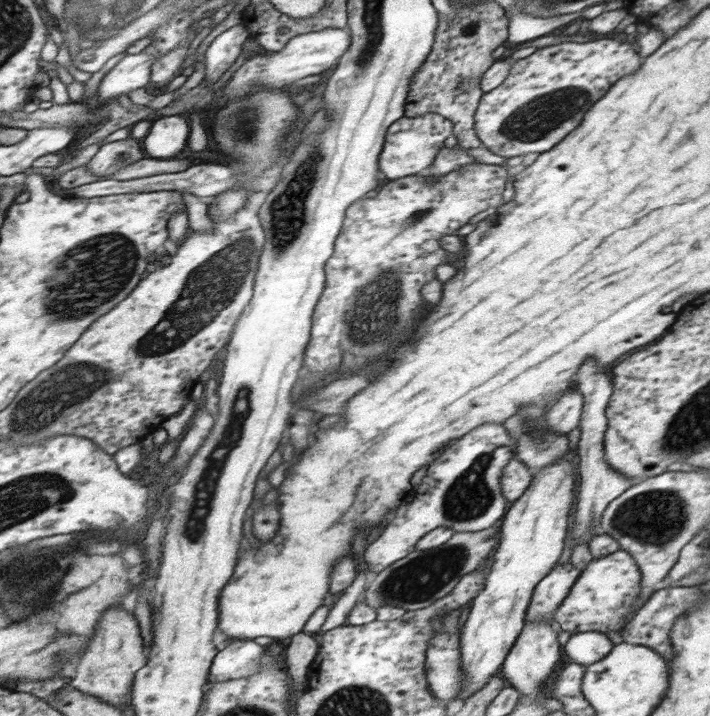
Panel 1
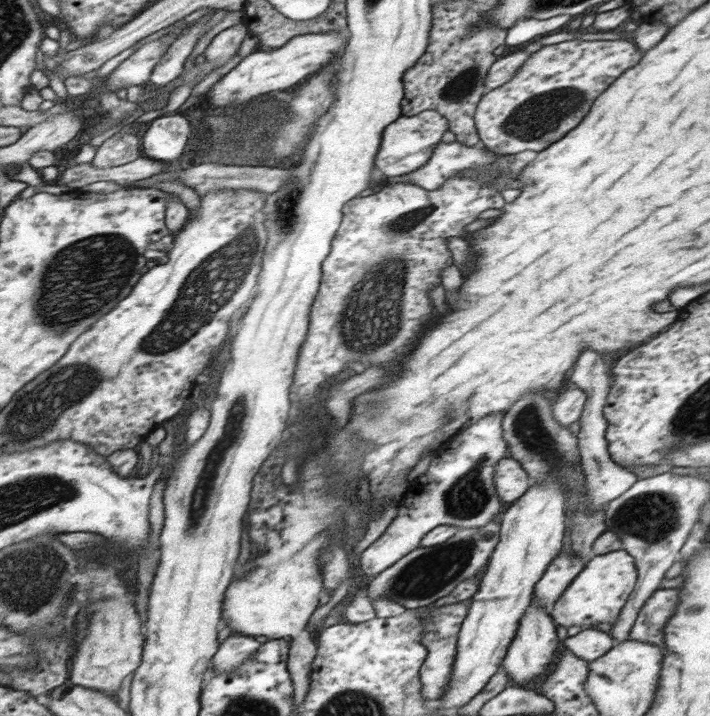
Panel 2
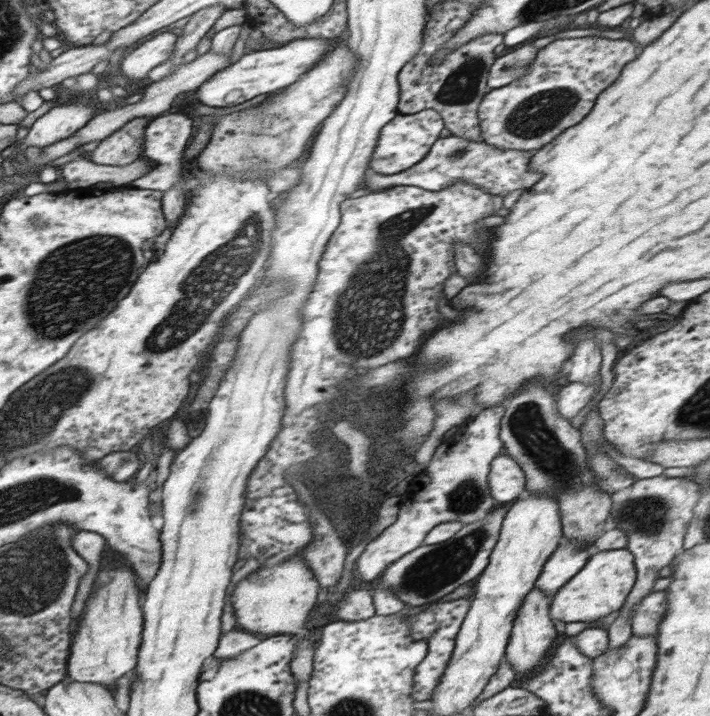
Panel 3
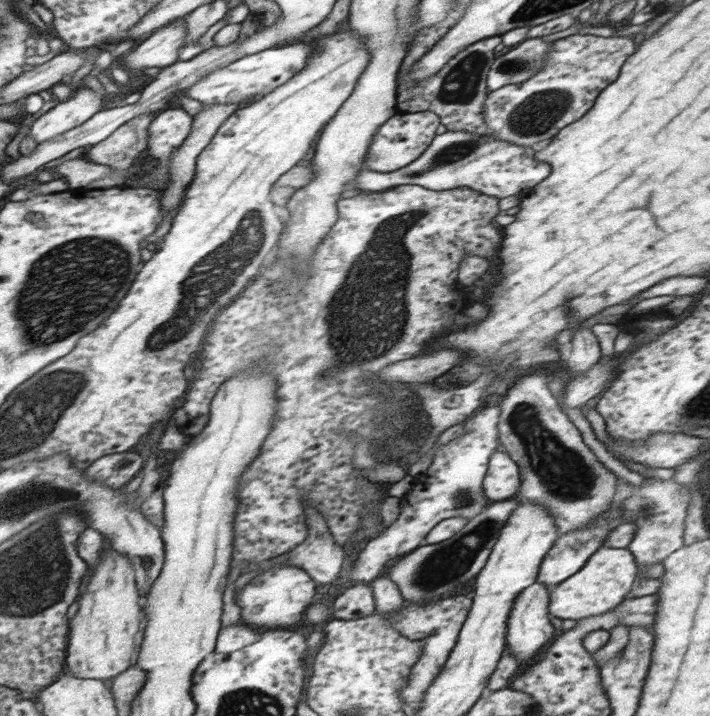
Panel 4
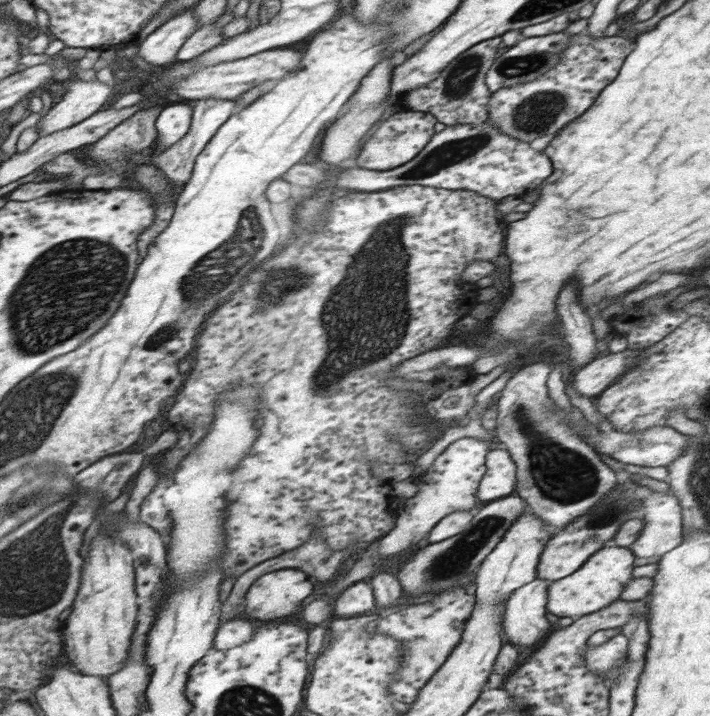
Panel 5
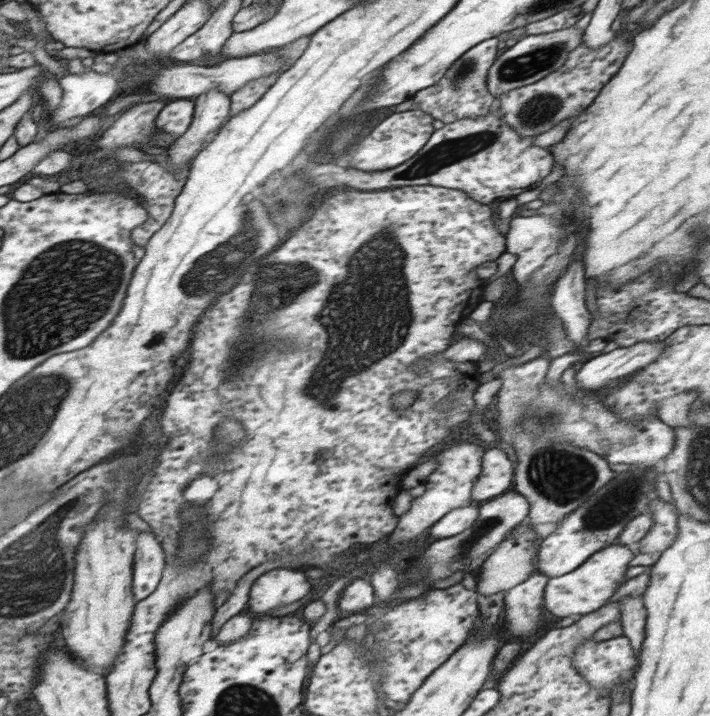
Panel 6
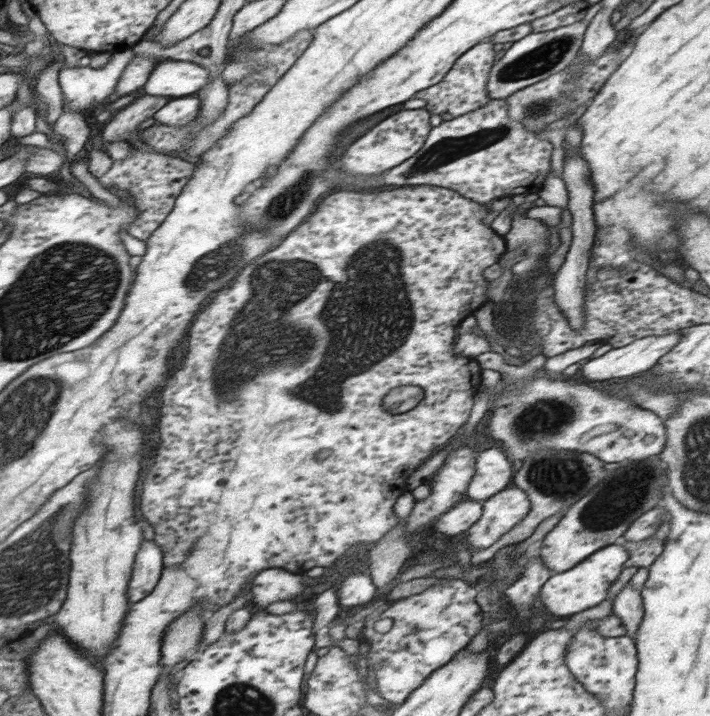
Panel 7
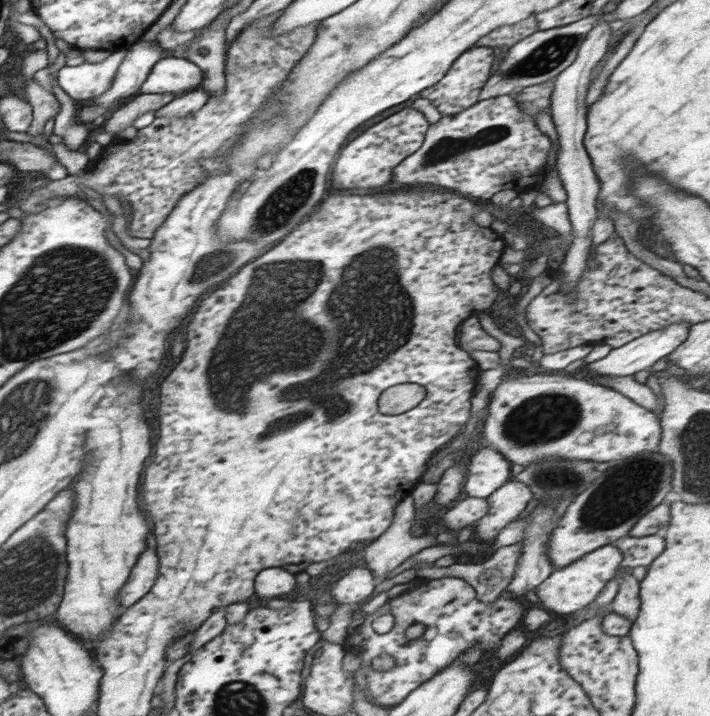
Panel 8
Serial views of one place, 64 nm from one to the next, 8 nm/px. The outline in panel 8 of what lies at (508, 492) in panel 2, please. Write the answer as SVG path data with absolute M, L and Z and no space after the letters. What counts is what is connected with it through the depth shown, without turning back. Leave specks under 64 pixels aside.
M490 446L471 456L463 493L476 498L488 498L511 478L512 464Z

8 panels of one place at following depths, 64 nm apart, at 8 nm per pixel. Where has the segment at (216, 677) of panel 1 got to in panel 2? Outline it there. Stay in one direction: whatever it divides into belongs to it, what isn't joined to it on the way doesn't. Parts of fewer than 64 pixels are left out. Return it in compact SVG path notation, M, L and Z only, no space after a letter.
M232 633L220 643L216 654L212 657L212 667L218 671L238 669L250 655L254 655L258 647L260 642L256 638L246 638Z

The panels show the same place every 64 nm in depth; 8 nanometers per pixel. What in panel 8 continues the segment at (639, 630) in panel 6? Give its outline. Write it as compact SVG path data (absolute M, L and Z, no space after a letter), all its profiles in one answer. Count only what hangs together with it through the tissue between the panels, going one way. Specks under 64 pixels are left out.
M622 567L618 569L615 579L620 582L620 587L611 602L612 612L628 617L630 624L632 624L634 619L640 614L639 582L631 572L624 573Z

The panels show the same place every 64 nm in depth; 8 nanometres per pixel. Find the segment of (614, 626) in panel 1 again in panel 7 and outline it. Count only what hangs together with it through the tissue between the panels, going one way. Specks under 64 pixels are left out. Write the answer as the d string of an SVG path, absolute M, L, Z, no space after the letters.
M621 541L614 545L602 547L570 570L554 573L542 585L538 598L539 607L547 609L557 616L571 617L577 612L588 610L588 608L600 604L608 596L610 585L622 573L628 557L630 557L630 554L628 554L628 550L624 548Z

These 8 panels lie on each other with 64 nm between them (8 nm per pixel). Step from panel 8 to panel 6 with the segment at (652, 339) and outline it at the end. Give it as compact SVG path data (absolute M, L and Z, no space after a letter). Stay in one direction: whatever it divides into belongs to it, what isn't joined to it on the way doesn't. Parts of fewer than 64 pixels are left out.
M640 341L632 346L618 347L611 352L597 354L591 360L585 361L578 365L576 373L576 383L580 390L603 393L603 386L608 384L612 378L622 378L629 374L638 373L662 354L664 350L664 341Z

